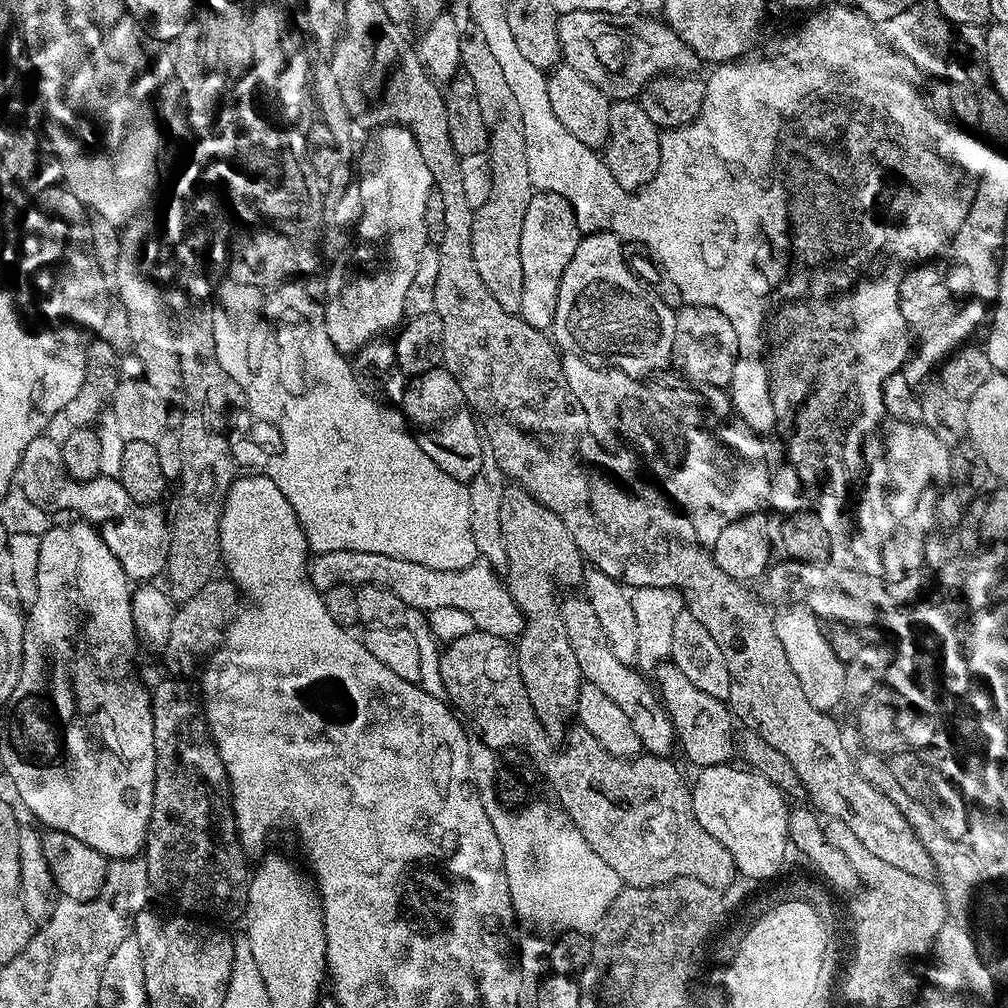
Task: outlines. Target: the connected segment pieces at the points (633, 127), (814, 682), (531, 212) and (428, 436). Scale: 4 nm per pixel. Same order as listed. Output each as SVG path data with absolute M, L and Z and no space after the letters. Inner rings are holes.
M617 100L608 109L610 114L610 130L608 141L602 149L604 165L614 174L618 186L622 186L628 192L635 192L638 188L644 188L654 178L654 174L660 165L660 137L661 129L657 128L646 110L635 100Z
M792 606L785 612L777 611L774 619L776 622L776 637L782 642L782 650L786 650L786 662L790 662L790 670L794 670L798 682L802 682L802 691L806 693L806 702L820 712L831 713L832 708L840 704L840 699L845 699L844 666L845 661L830 650L830 642L826 642L821 621L809 608Z
M537 191L527 206L522 222L522 306L518 313L527 325L540 331L551 329L557 310L558 286L574 251L580 245L582 233L574 216L573 207L560 194Z
M443 367L430 370L407 381L402 401L404 419L408 421L418 446L450 478L470 481L482 466L482 454L486 451L485 441L478 427L477 417L466 402L458 382Z

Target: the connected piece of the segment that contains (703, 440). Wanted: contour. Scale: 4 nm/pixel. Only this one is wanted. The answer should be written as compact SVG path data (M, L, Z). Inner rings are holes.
M725 422L715 430L692 430L682 448L678 466L673 468L667 477L666 492L674 501L675 507L690 518L690 526L694 526L694 534L699 544L710 546L718 542L718 534L730 526L745 512L764 512L769 507L770 474L768 459L764 453L764 443L756 433L750 431L742 422Z

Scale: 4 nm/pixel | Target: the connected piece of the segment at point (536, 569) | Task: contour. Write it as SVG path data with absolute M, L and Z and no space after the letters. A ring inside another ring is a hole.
M505 487L500 516L508 563L506 583L513 602L525 618L524 629L514 644L518 670L541 729L547 735L549 732L552 736L563 737L564 723L573 719L576 710L582 677L578 658L574 658L574 649L570 646L570 638L566 638L566 626L560 617L556 580L568 590L575 589L572 587L575 584L577 587L584 579L586 561L574 538L570 538L566 522L524 488Z

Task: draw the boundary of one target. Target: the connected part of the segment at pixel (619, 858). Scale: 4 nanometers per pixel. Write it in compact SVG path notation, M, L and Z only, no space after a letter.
M579 726L573 728L573 732L571 729L566 736L568 745L548 764L548 780L552 783L553 790L556 791L555 799L558 801L559 807L563 808L564 813L571 818L573 826L580 831L582 838L586 838L590 850L594 850L594 854L598 854L598 858L602 858L602 862L606 862L606 866L612 867L617 872L620 881L629 888L649 888L659 884L668 884L681 876L682 878L698 878L698 882L706 882L706 886L727 890L732 884L732 879L737 879L738 876L734 860L730 858L730 852L726 850L726 846L722 846L722 842L718 842L718 838L713 838L711 834L706 834L706 830L702 830L702 826L694 814L689 781L684 781L683 774L671 764L671 759L651 754L641 754L635 758L615 756L600 745L598 738L594 738L594 734L590 734Z

